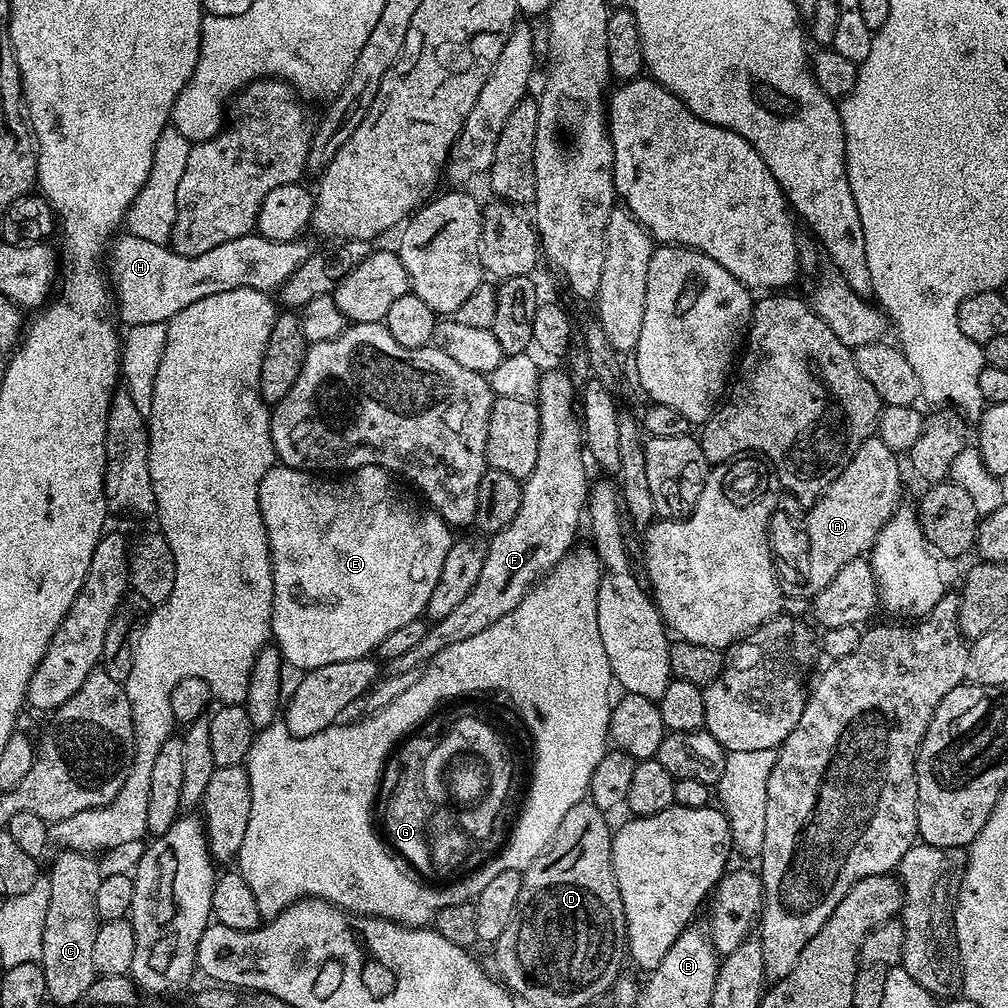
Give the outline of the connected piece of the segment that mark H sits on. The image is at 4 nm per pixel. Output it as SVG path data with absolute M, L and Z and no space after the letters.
M120 234L111 241L110 251L106 256L106 272L110 277L110 288L114 293L114 304L118 309L118 316L121 321L125 320L125 325L133 324L167 324L173 320L179 312L186 310L186 306L194 306L194 302L198 302L202 298L210 298L210 294L222 294L226 290L238 290L239 288L253 288L259 292L271 293L278 290L286 282L286 278L290 278L290 274L294 274L294 270L298 270L298 266L302 266L302 262L306 262L306 258L310 254L310 248L303 244L303 239L297 238L287 240L286 242L278 242L271 240L259 234L249 234L242 238L234 238L230 242L222 242L222 246L214 246L214 250L206 250L206 254L198 254L197 256L183 256L178 254L176 249L168 244L159 244L158 242L146 242L146 238L138 238L131 234Z

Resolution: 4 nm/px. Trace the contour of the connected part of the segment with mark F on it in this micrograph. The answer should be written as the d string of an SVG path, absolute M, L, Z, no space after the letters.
M545 371L541 375L538 407L538 462L534 462L534 470L523 481L522 506L518 508L518 514L514 514L514 522L488 540L486 562L482 562L478 582L474 582L470 594L466 594L465 600L451 614L446 614L446 618L429 623L426 638L422 638L418 646L387 661L387 675L424 668L438 653L446 650L446 646L474 638L474 634L486 630L486 626L494 626L498 618L506 618L506 614L510 614L510 610L514 610L529 590L536 587L561 558L569 555L570 549L577 543L576 531L580 524L582 528L588 507L590 479L582 424L574 407L572 380L566 373Z

